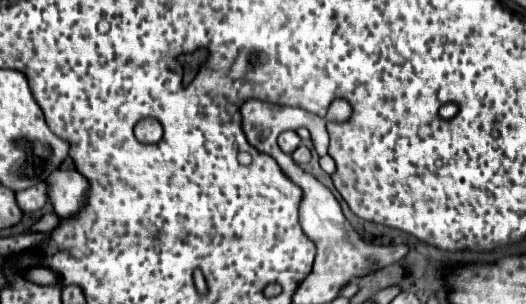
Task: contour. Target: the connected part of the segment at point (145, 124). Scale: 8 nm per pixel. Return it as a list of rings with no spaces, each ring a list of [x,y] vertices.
[[[142,119],[136,125],[136,137],[142,143],[154,143],[162,137],[162,125],[156,119]]]

